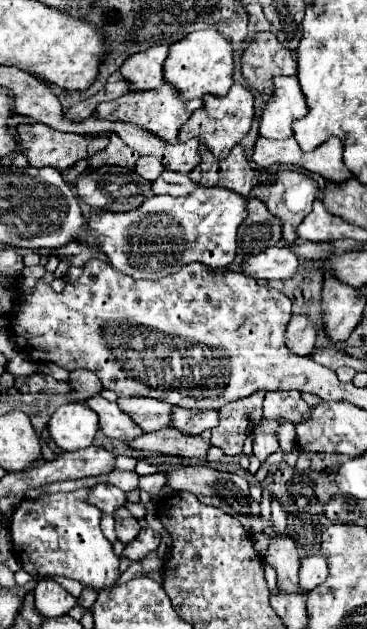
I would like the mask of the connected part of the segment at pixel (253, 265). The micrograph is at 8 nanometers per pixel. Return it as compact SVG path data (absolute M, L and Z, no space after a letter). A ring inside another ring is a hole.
M275 246L257 256L249 256L241 262L241 268L245 276L251 276L255 280L283 280L291 278L297 272L299 260L291 250Z

